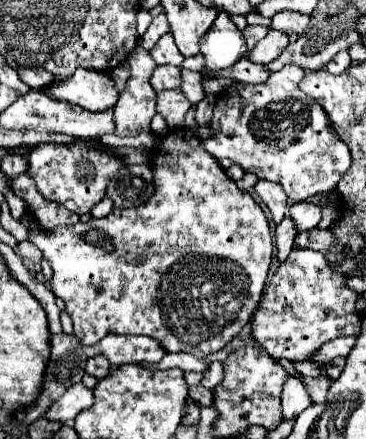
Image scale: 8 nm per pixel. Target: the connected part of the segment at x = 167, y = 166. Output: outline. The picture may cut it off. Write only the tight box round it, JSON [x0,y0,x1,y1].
[29,129,273,357]

